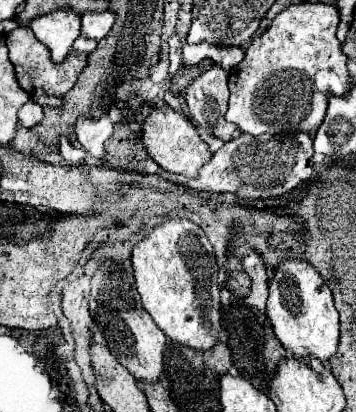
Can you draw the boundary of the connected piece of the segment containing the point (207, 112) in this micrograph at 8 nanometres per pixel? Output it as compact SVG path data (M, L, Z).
M213 64L185 88L185 100L195 124L219 136L223 142L229 142L231 134L237 130L235 124L225 120L229 100L227 76L227 70Z

